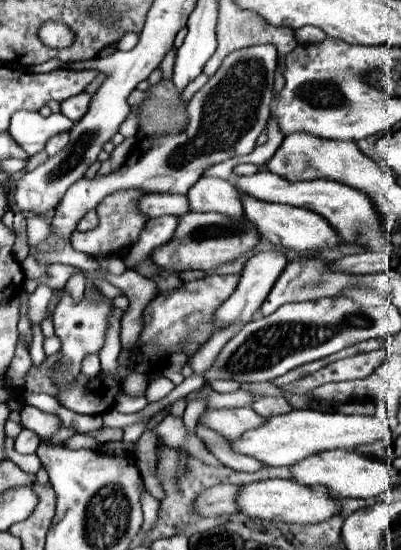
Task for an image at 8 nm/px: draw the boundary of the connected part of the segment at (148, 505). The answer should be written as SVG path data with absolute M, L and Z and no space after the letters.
M144 488L142 490L142 512L144 512L144 524L142 524L142 532L144 530L148 530L152 524L154 524L154 520L156 520L156 512L158 512L158 500Z

